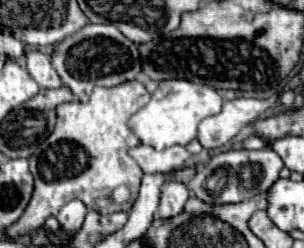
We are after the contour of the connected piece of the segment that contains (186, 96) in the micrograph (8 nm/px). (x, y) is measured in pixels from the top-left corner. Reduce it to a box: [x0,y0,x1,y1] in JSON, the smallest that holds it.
[128,80,222,150]

